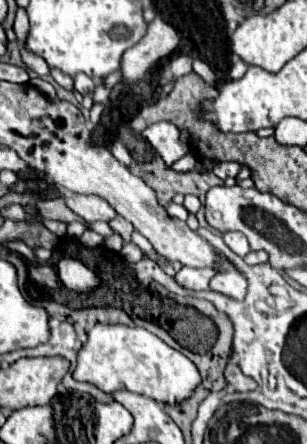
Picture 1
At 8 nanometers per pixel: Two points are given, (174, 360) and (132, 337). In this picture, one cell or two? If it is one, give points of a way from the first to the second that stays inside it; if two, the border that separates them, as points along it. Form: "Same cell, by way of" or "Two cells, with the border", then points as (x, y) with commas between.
Same cell, by way of (154, 357)

